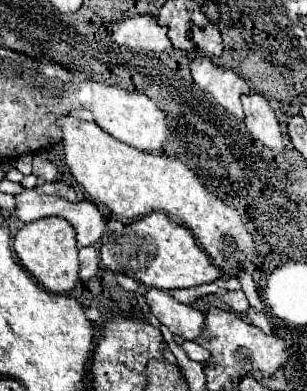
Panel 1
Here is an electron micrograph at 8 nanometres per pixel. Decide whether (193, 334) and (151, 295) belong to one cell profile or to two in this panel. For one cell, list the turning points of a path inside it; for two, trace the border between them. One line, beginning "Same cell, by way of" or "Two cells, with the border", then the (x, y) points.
Same cell, by way of (188, 333), (184, 321)

